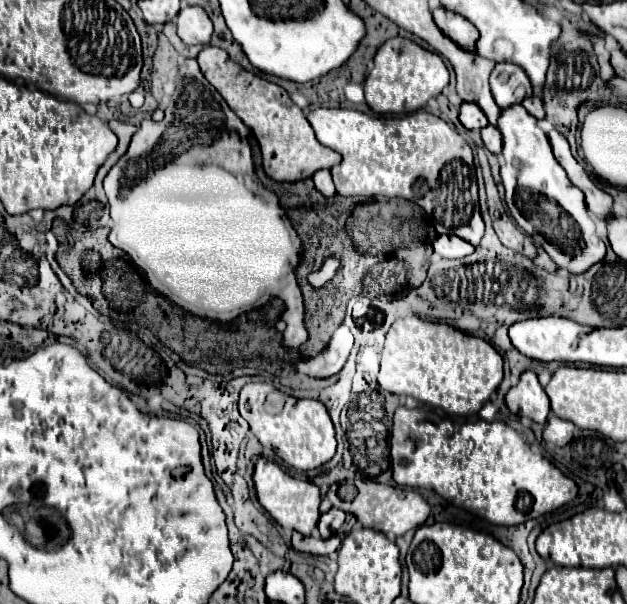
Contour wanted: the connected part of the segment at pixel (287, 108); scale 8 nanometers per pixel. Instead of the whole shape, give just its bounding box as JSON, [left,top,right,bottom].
[198,46,342,182]

